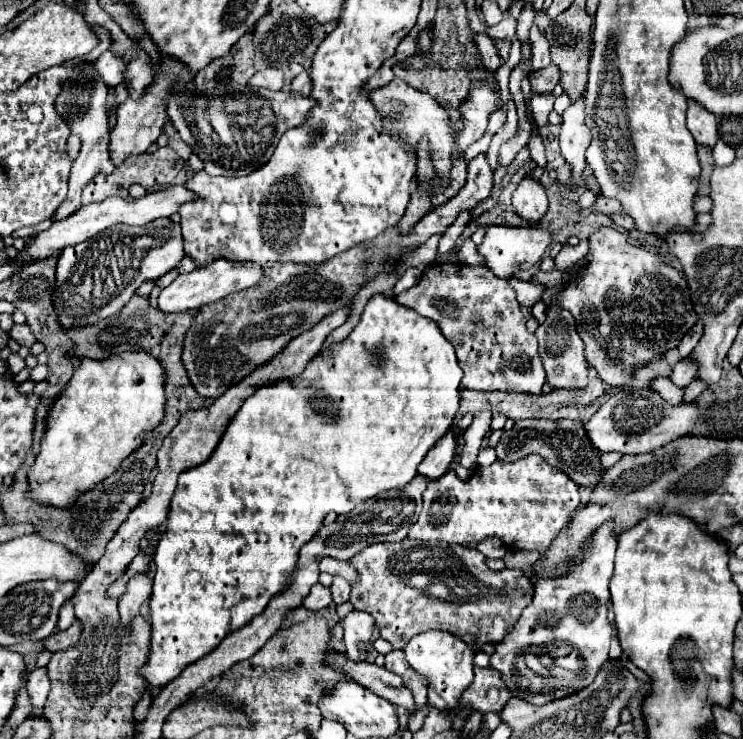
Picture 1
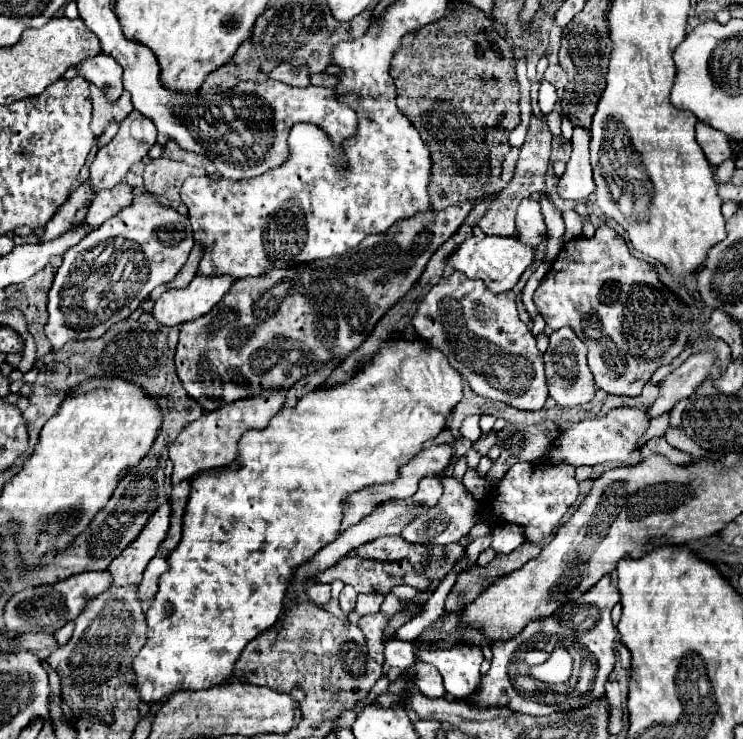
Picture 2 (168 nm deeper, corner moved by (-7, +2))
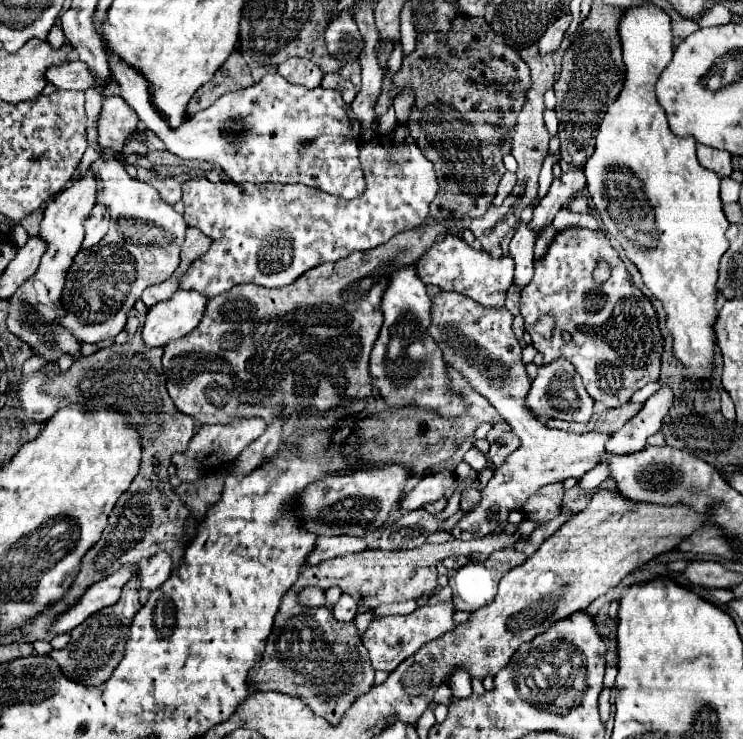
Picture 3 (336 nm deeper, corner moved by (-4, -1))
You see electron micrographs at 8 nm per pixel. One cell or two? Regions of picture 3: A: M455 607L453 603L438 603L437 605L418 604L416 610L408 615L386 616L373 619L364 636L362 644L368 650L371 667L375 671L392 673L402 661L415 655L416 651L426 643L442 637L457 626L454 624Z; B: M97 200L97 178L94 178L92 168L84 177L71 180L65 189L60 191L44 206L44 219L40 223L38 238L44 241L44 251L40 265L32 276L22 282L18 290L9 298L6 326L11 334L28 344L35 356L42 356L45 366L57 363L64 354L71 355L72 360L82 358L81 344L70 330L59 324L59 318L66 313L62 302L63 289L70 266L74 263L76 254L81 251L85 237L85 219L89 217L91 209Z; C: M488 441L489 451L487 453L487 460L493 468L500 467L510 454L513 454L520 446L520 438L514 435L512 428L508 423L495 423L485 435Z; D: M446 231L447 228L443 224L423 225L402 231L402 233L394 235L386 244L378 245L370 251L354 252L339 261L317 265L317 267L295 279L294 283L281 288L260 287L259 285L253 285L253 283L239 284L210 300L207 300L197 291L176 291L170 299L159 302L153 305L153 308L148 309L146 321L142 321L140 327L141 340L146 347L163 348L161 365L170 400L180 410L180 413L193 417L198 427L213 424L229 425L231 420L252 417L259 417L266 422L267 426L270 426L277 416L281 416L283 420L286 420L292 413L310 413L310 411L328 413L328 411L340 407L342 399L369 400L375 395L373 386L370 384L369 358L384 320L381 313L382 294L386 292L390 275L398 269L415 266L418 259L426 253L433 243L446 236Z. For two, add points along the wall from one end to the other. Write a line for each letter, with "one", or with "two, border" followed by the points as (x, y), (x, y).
A: one
B: one
C: one
D: two, border (207, 300), (197, 325), (184, 336), (170, 340), (162, 347)

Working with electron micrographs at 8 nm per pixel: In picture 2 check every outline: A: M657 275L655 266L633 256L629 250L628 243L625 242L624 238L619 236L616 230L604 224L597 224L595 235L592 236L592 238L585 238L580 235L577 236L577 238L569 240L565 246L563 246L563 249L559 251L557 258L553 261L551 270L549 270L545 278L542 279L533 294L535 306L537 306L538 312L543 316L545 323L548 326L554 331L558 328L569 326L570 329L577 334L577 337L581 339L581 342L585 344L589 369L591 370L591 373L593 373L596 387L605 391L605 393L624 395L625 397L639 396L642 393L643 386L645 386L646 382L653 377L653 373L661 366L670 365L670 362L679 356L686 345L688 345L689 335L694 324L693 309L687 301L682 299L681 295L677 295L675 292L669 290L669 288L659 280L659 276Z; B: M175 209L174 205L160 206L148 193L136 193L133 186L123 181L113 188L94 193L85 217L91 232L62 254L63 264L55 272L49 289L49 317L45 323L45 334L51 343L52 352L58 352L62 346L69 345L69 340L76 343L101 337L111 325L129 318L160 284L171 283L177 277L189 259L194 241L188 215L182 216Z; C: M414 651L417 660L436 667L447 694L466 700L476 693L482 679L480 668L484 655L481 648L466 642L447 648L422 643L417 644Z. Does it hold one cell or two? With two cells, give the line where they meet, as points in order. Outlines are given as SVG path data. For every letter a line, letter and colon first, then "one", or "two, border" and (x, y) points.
A: one
B: two, border (135, 192), (127, 206), (103, 221), (96, 228), (91, 229)
C: one

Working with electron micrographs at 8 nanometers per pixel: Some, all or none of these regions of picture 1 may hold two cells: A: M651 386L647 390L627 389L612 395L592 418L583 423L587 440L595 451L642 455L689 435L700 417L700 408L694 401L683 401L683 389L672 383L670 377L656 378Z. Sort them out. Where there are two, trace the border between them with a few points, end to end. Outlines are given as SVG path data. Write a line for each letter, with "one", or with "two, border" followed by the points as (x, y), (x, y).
A: two, border (651, 389), (656, 391), (671, 405), (677, 405), (682, 401)

